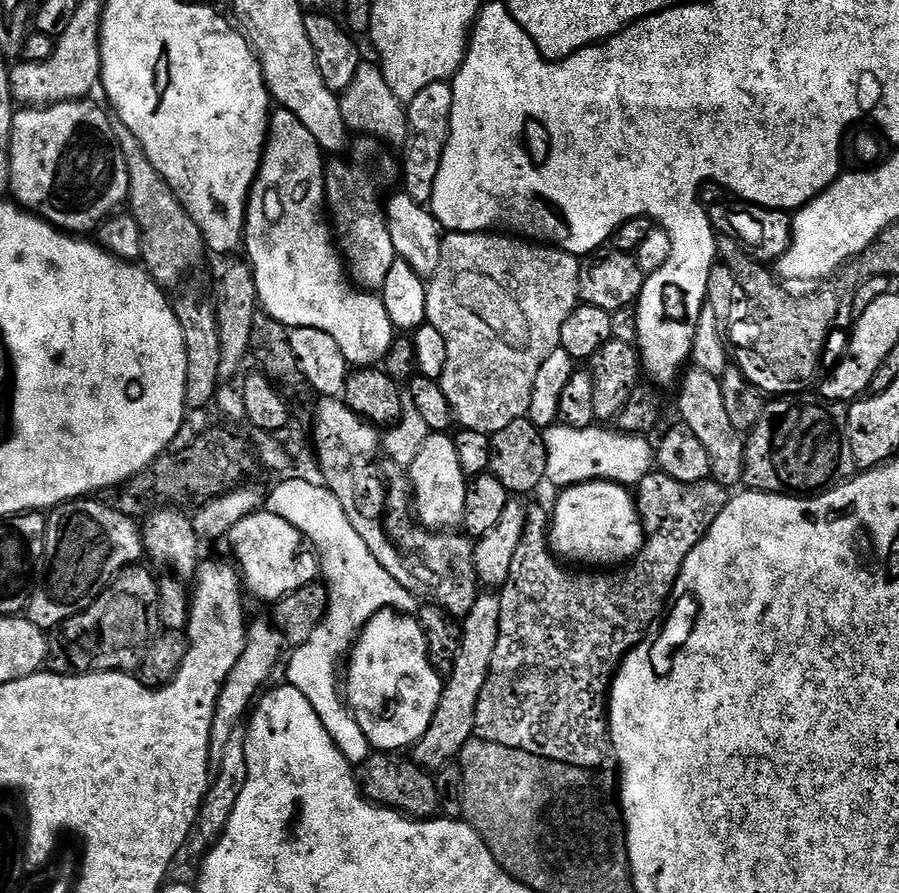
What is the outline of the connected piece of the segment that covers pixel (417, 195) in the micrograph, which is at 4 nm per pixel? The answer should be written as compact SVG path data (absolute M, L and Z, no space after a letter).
M447 80L434 82L434 86L426 86L426 90L414 94L414 98L407 101L406 111L408 113L408 129L406 139L402 145L404 151L404 184L403 192L414 202L428 206L431 205L432 195L434 194L434 178L438 178L438 166L442 166L442 154L446 150L446 142L450 134L450 114L454 106L454 94L452 85Z

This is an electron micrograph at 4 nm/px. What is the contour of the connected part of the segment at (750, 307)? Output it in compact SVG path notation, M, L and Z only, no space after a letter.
M744 264L736 272L734 307L730 310L727 343L734 349L735 363L743 370L744 377L761 392L765 394L803 393L800 391L810 387L816 375L817 377L821 375L820 359L824 356L824 347L828 344L832 323L840 312L840 300L828 288L822 289L821 292L812 292L809 296L791 296L786 289L779 288L784 286L778 283L773 273L773 277L768 273L767 267L760 266L757 269L757 272L752 272L751 266Z

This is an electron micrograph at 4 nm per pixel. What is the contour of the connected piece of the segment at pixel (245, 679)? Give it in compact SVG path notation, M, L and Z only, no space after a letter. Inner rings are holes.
M269 619L268 621L256 620L249 623L247 642L243 648L242 657L234 666L234 670L230 672L230 677L224 684L215 706L214 726L210 726L210 758L213 765L218 766L222 762L222 754L225 753L230 738L235 732L241 731L246 715L251 711L255 700L263 691L263 689L261 690L262 686L269 680L280 658L283 659L284 648L286 650L284 636Z

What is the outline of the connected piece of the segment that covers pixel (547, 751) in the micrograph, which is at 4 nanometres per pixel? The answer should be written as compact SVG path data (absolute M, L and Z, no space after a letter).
M653 470L649 472L646 478L642 478L634 495L636 507L640 510L640 518L644 522L644 545L640 553L627 566L621 567L619 570L573 570L571 567L565 566L550 547L550 536L546 531L550 524L549 517L545 513L543 516L542 513L535 512L535 510L529 511L528 521L522 534L522 542L514 554L514 562L510 564L510 578L505 582L502 591L499 593L502 614L500 615L500 629L498 630L498 646L494 646L494 658L490 666L490 674L486 686L482 686L482 698L478 698L478 710L476 711L475 735L479 739L486 742L498 742L498 746L510 746L514 750L526 750L530 754L538 754L547 760L589 770L596 770L596 767L603 762L604 751L607 753L610 748L608 721L606 719L606 697L609 695L616 670L620 667L624 657L647 637L644 635L647 634L648 627L656 619L659 621L665 615L676 591L680 571L690 554L690 550L694 550L694 546L698 546L698 542L708 533L710 526L714 526L714 518L718 518L718 514L722 514L722 510L728 505L730 499L729 489L724 488L711 478L702 481L701 484L683 484L682 482L674 482L674 478L670 478L665 472L659 470Z

